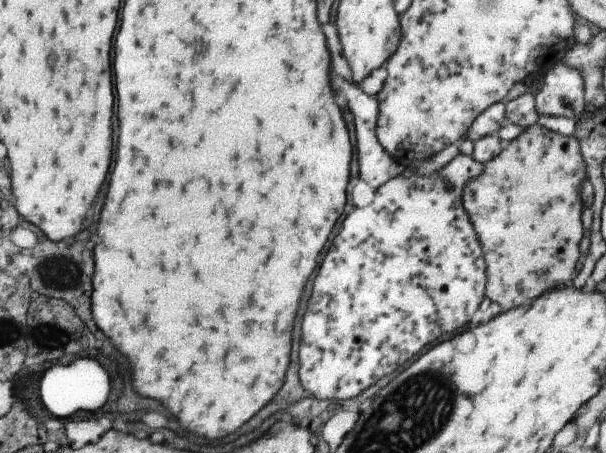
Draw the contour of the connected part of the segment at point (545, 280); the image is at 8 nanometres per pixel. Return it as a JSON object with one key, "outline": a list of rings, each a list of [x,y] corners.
{"outline":[[[536,122],[524,127],[506,149],[485,162],[480,176],[463,186],[461,203],[482,249],[485,264],[484,296],[502,306],[502,312],[530,302],[540,292],[551,291],[570,280],[579,257],[578,242],[585,235],[580,219],[583,211],[580,191],[585,178],[585,162],[578,141]]]}

